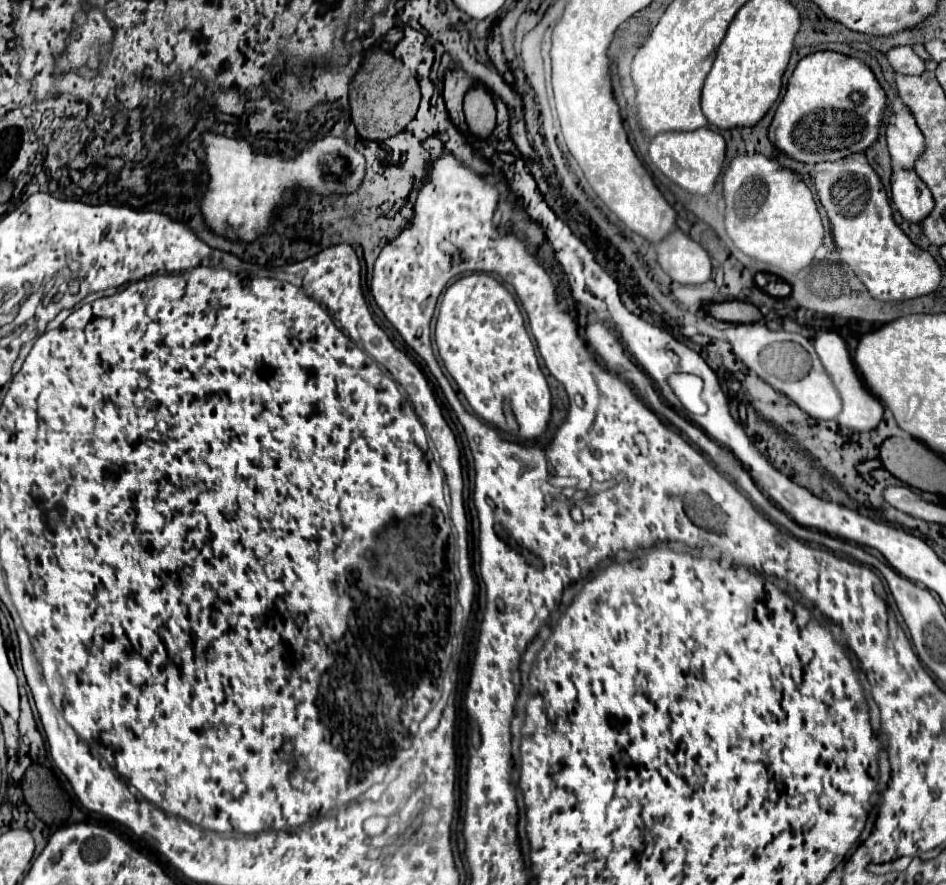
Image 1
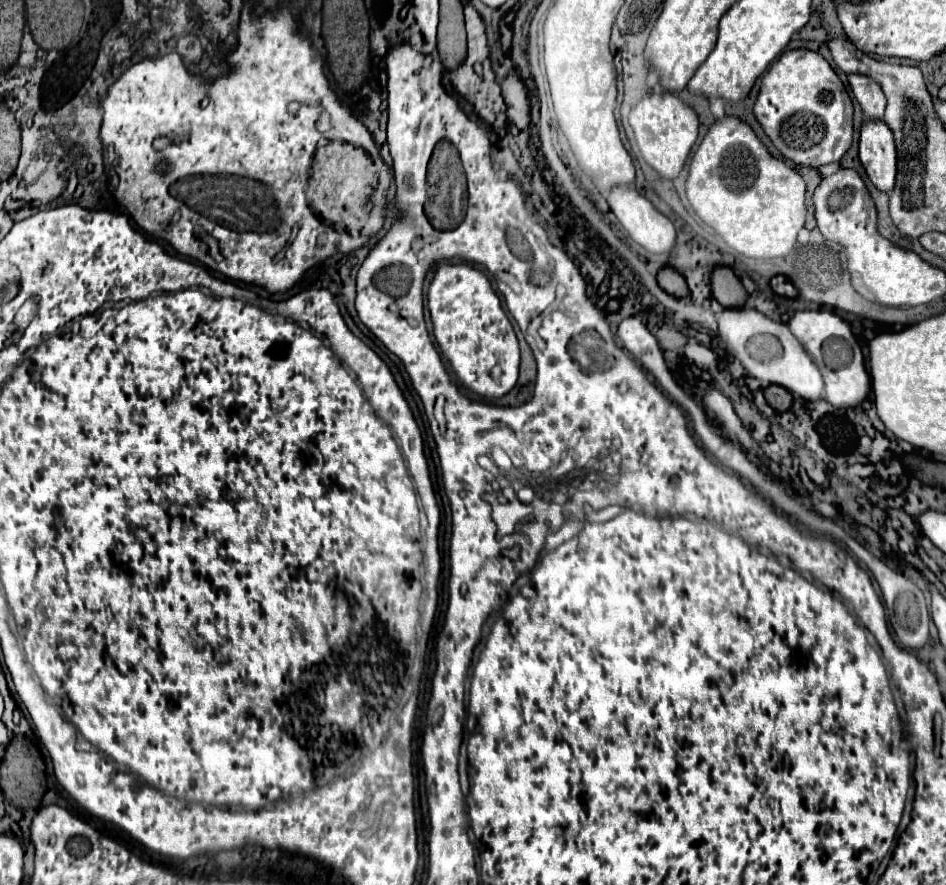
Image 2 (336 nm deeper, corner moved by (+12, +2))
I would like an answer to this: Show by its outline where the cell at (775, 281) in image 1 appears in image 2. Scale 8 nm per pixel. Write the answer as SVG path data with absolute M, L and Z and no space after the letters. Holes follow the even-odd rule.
M775 276L775 278L771 278L771 288L773 288L773 292L775 294L779 294L779 296L787 296L787 298L797 298L797 290L795 290L795 286L785 278L785 276Z

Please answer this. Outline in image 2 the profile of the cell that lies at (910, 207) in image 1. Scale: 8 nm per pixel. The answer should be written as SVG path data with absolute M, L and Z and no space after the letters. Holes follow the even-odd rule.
M877 120L877 124L873 122L865 122L861 128L861 140L859 140L859 160L869 176L869 180L881 190L881 192L889 192L895 186L895 176L897 176L897 154L895 154L895 142L893 142L893 134L889 130L887 124L883 124L883 120Z

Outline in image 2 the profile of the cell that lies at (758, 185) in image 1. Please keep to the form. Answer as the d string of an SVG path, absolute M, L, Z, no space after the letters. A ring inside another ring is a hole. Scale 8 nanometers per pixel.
M725 116L721 122L715 122L699 144L689 166L687 200L707 226L711 226L733 250L747 258L767 260L787 256L797 242L799 230L805 226L807 210L803 178L795 168L773 158L755 132L735 116Z

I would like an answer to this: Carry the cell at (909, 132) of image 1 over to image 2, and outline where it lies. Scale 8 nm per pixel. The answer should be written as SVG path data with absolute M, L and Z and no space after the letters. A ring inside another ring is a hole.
M849 74L849 86L863 108L865 120L883 120L885 96L881 86L875 80L865 78L861 74Z

